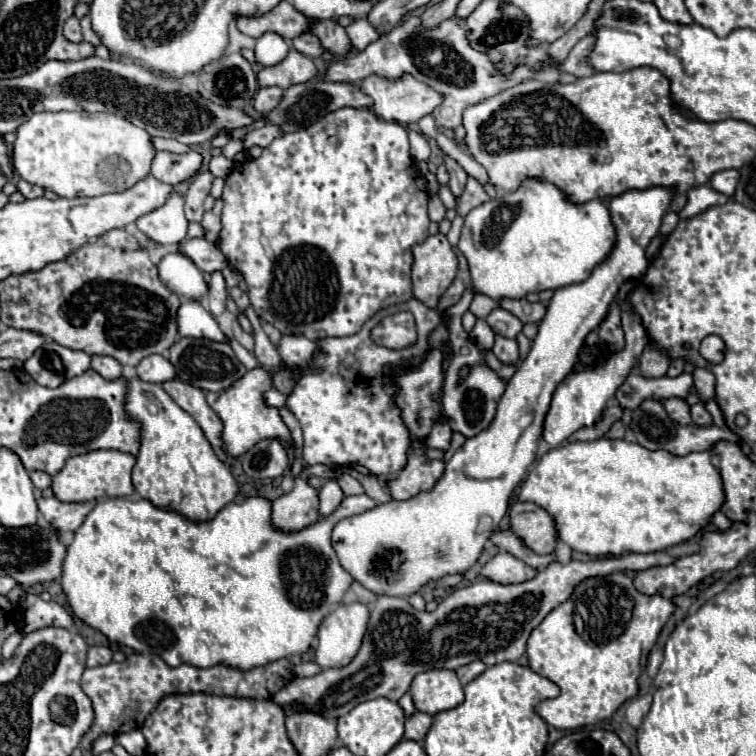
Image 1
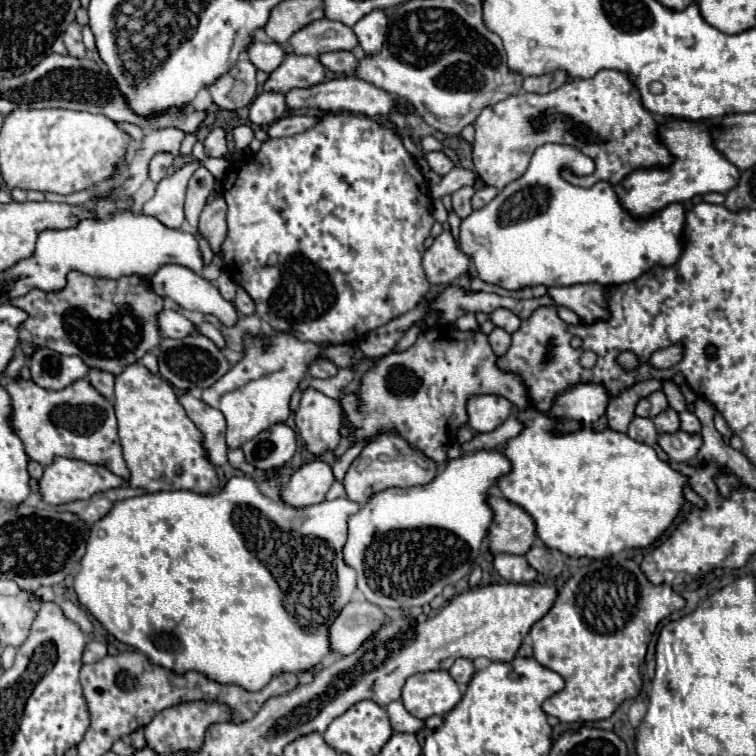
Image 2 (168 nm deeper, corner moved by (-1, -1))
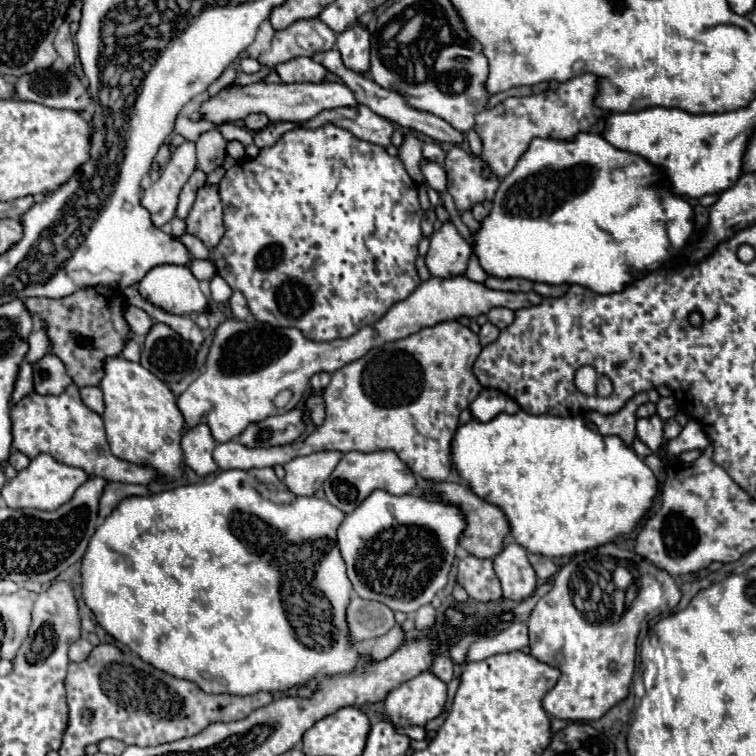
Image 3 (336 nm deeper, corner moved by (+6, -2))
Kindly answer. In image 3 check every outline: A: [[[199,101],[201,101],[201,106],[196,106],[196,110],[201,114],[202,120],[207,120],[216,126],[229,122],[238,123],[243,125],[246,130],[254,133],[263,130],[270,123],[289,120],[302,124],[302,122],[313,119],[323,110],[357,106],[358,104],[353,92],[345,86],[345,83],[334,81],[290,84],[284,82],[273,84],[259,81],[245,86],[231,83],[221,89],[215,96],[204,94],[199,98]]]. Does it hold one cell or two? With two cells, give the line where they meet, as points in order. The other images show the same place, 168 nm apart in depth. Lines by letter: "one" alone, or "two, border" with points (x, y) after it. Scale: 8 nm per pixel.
A: two, border (270, 122), (263, 113), (249, 113), (241, 123)

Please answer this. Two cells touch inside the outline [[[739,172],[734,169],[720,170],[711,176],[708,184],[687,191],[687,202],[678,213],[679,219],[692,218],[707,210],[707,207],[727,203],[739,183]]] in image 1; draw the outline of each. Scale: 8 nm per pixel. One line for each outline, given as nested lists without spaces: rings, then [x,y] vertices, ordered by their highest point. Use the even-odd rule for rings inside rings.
[[[720,170],[720,172],[715,172],[715,174],[711,176],[708,185],[711,186],[712,190],[717,190],[717,192],[726,194],[726,196],[731,198],[733,193],[735,193],[739,178],[738,170]]]
[[[708,184],[696,186],[687,191],[687,202],[678,213],[679,219],[692,218],[707,210],[707,207],[723,205],[730,200],[726,194],[712,190]]]

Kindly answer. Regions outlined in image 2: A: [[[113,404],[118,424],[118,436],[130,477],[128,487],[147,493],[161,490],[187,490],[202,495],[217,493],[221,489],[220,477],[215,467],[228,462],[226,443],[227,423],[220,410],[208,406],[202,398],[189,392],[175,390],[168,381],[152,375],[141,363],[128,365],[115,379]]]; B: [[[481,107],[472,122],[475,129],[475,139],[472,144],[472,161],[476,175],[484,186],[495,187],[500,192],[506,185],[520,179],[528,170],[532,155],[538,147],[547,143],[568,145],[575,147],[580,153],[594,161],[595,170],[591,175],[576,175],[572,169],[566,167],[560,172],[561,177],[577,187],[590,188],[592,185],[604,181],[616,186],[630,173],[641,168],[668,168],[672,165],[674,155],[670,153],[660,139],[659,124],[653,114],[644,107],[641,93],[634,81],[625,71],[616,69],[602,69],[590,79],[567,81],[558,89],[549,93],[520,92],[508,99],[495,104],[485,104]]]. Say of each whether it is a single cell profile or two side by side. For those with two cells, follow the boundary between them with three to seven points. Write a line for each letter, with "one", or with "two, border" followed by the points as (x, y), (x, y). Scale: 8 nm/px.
A: two, border (178, 393), (177, 402), (202, 435), (202, 446), (207, 458), (215, 466)
B: one

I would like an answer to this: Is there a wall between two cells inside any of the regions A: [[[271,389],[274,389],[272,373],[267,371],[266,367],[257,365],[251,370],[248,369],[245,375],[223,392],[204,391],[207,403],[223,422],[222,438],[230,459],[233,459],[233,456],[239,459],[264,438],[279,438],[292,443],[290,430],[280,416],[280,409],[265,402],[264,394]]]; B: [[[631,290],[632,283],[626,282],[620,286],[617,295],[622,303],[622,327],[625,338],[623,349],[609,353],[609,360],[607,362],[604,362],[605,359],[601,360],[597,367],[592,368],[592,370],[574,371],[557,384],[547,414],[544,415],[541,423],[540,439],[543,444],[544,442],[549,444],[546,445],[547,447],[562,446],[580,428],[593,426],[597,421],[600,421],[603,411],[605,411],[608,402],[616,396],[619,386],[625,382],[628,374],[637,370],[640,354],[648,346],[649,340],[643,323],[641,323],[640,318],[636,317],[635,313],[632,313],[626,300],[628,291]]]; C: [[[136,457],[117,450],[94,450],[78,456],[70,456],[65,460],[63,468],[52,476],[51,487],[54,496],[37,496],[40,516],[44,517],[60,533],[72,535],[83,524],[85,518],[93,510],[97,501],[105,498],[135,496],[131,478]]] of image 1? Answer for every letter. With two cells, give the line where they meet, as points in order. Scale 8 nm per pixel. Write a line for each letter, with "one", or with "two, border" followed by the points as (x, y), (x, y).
A: one
B: one
C: two, border (54, 497), (67, 502), (80, 502), (93, 498), (96, 501)

